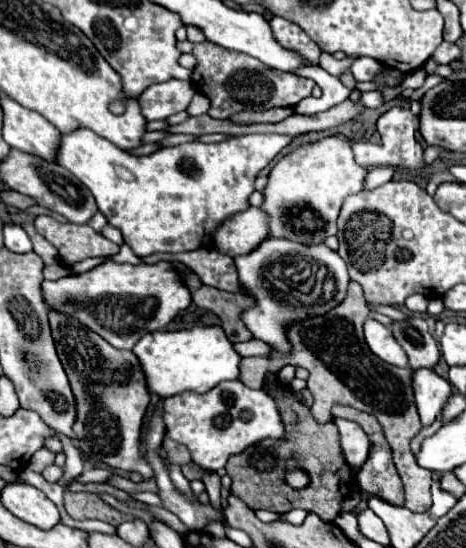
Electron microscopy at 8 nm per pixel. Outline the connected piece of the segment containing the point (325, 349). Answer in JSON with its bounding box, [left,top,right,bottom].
[239,281,433,513]

